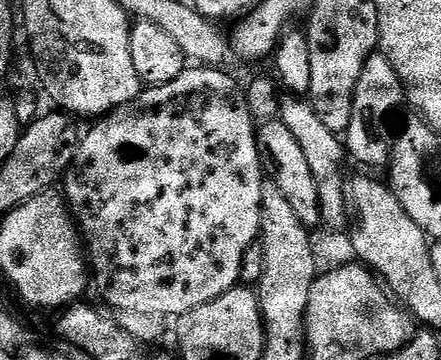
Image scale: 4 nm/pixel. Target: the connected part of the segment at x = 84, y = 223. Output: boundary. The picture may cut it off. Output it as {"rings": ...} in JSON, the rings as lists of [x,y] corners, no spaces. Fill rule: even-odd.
{"rings":[[[188,67],[177,79],[164,85],[144,88],[129,105],[115,110],[91,134],[84,136],[75,151],[71,168],[66,170],[65,200],[75,218],[75,224],[85,246],[85,257],[89,262],[89,273],[99,293],[119,313],[144,313],[164,319],[174,319],[201,303],[209,303],[225,291],[240,284],[243,272],[243,256],[250,245],[256,244],[261,223],[261,191],[265,174],[257,151],[255,130],[257,122],[247,106],[246,92],[233,78],[219,67]]]}

